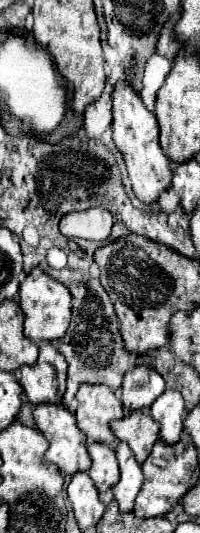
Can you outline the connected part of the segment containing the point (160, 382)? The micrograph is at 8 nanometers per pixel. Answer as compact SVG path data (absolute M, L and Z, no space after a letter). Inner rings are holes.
M136 366L124 376L122 404L128 412L148 410L164 390L166 382L152 366Z

